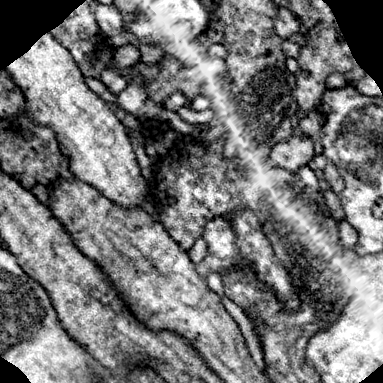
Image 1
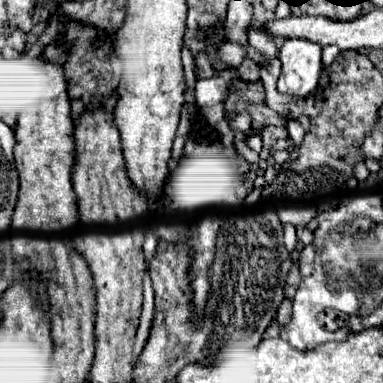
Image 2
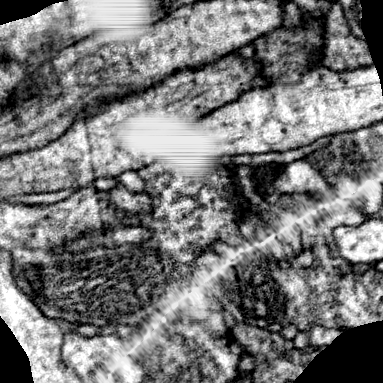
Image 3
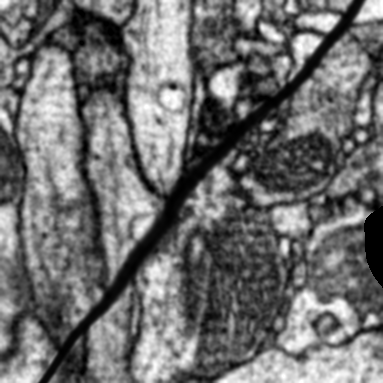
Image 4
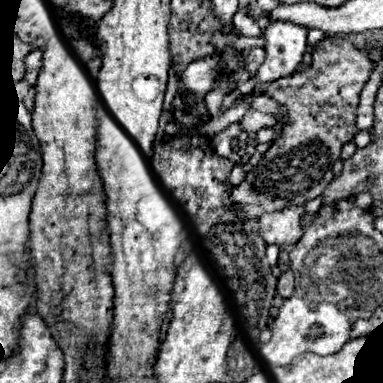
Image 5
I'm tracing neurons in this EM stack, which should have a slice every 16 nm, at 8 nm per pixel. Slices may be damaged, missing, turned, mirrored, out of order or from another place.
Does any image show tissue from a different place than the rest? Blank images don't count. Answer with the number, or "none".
none

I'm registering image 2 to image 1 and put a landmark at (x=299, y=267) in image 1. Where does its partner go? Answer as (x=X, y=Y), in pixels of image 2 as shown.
(x=224, y=292)

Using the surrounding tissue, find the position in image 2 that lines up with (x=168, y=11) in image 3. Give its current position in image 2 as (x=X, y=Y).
(x=13, y=165)

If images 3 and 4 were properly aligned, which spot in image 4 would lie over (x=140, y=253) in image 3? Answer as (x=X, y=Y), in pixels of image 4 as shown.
(x=219, y=246)

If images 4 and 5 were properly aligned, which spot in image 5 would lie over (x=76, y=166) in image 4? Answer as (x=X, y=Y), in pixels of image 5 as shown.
(x=87, y=156)

